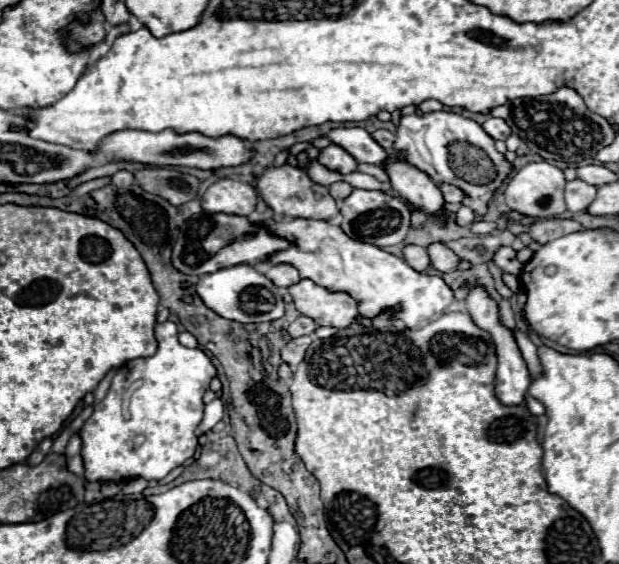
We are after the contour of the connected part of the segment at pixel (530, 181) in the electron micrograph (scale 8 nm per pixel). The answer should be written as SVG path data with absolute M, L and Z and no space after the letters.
M534 162L518 170L506 184L506 204L510 210L516 210L520 214L532 216L532 218L558 218L566 212L564 204L564 172L548 162Z

